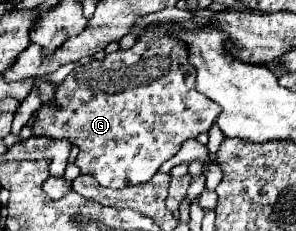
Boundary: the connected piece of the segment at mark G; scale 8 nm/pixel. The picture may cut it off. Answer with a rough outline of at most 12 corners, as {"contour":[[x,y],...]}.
{"contour":[[181,25],[87,61],[33,115],[101,185],[147,183],[219,107]]}

